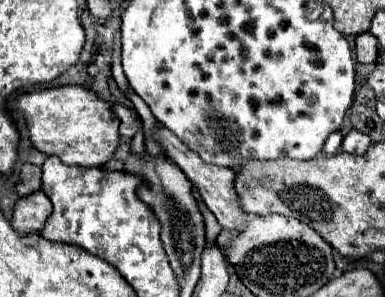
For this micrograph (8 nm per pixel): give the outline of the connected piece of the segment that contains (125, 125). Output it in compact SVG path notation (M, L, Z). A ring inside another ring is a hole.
M112 103L112 111L120 119L120 135L124 139L132 139L136 129L138 129L138 119L136 119L134 111L124 107L124 105L118 105L118 103Z

